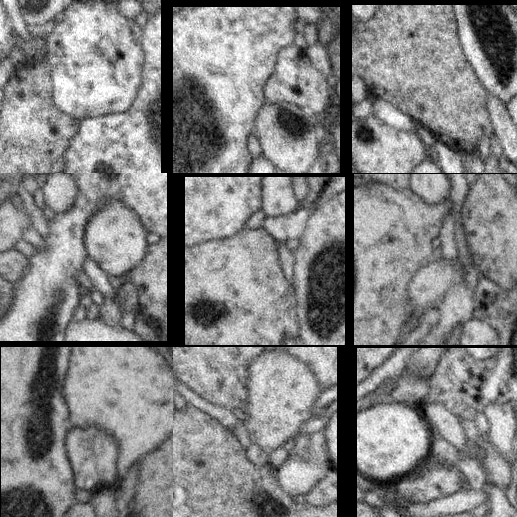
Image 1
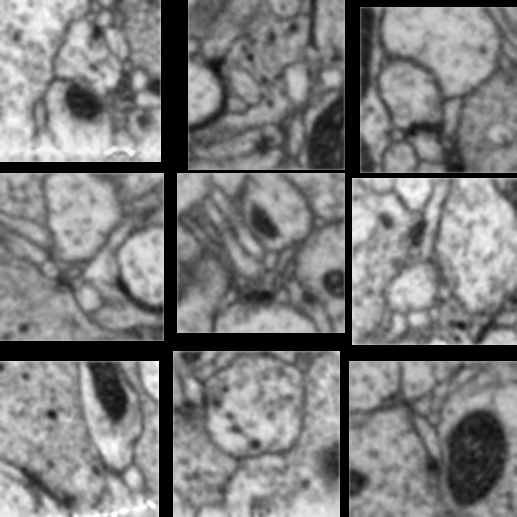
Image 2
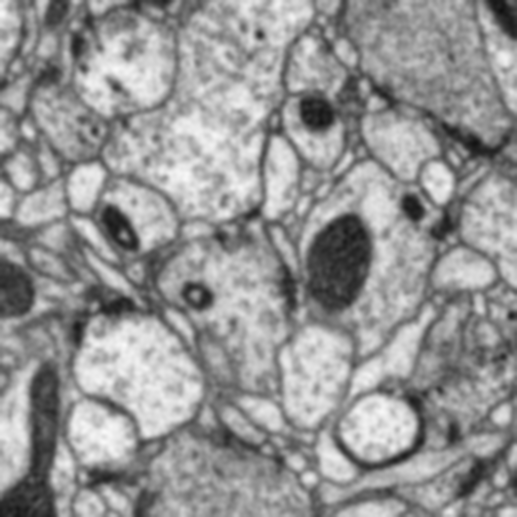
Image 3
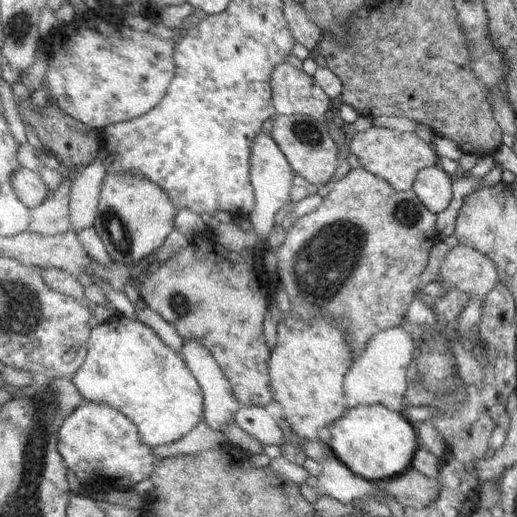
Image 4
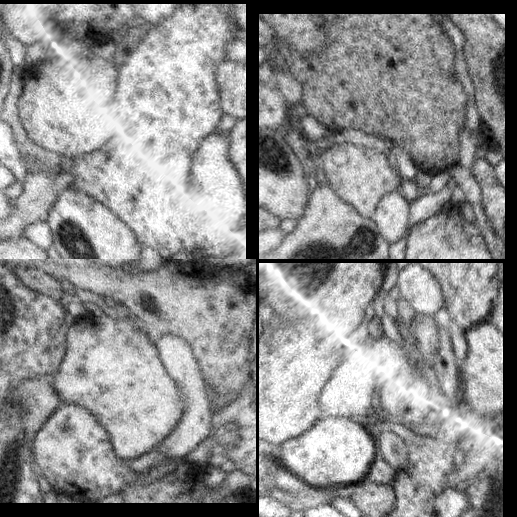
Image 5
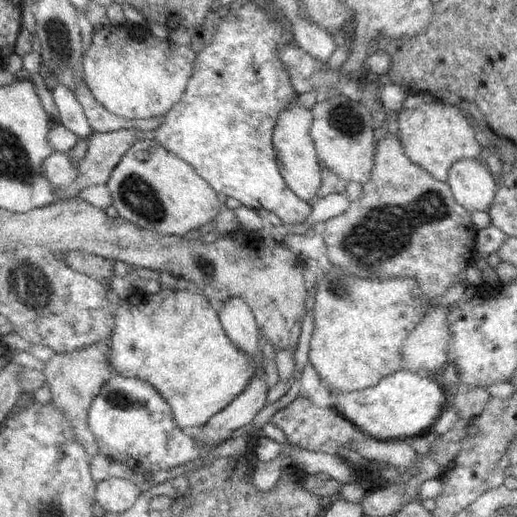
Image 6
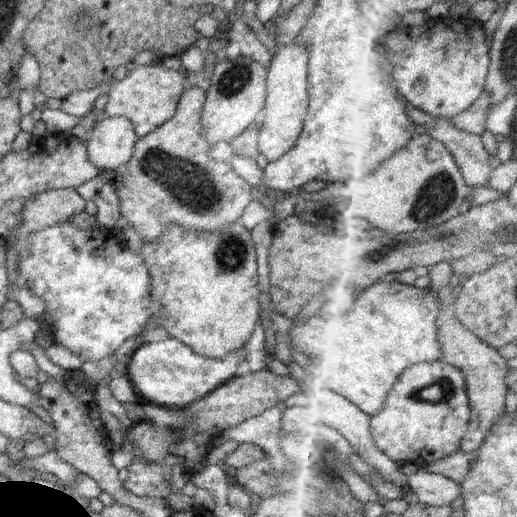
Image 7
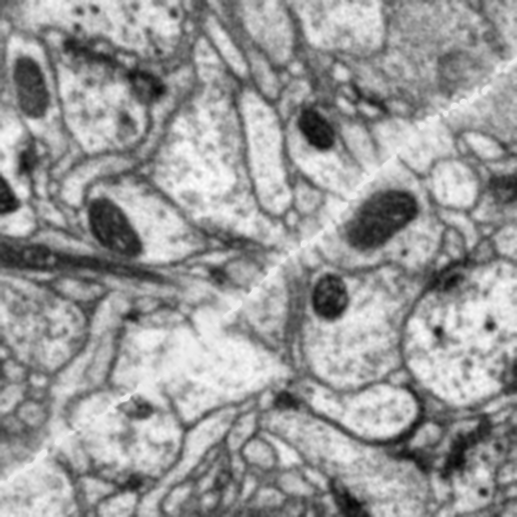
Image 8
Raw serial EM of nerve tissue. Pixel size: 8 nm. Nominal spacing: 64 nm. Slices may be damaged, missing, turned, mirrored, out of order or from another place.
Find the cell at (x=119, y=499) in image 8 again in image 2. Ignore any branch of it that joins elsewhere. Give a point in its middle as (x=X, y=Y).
(x=403, y=160)

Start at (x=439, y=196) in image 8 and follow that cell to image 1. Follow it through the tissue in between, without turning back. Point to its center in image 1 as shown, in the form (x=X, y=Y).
(x=430, y=181)

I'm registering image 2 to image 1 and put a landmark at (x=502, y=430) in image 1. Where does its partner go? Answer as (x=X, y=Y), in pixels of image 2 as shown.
(x=296, y=89)

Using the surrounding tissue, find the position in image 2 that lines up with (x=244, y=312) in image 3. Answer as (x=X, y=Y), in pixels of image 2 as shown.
(x=387, y=496)

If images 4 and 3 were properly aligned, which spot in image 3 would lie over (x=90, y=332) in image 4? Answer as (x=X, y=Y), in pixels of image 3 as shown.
(x=91, y=315)

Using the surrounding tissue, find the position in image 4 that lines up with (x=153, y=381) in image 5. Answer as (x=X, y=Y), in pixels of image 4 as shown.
(x=177, y=374)

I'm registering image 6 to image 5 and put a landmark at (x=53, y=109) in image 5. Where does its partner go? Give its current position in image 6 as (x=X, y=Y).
(x=118, y=72)

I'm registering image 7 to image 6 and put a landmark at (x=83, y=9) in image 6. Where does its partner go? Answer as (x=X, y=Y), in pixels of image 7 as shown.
(x=492, y=8)

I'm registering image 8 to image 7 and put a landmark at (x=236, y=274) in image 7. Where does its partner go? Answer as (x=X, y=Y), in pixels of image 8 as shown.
(x=322, y=317)

